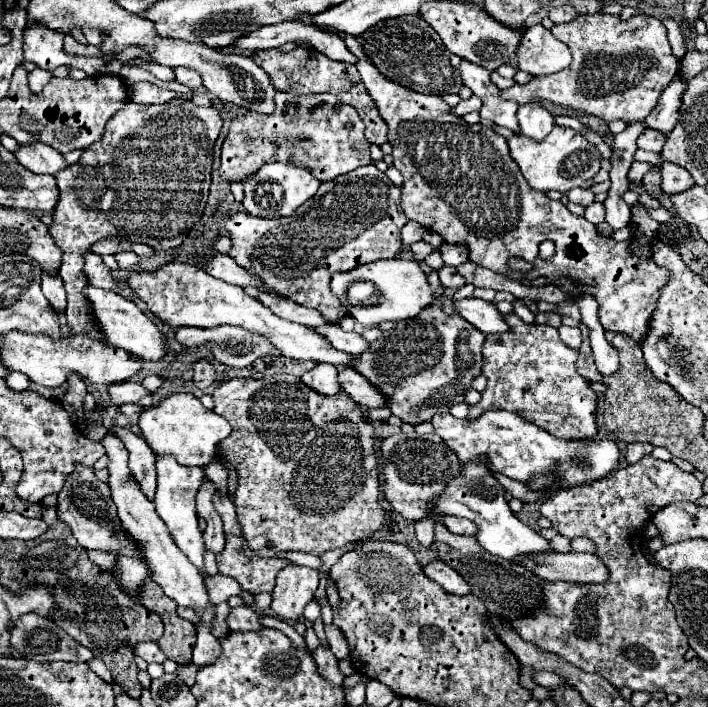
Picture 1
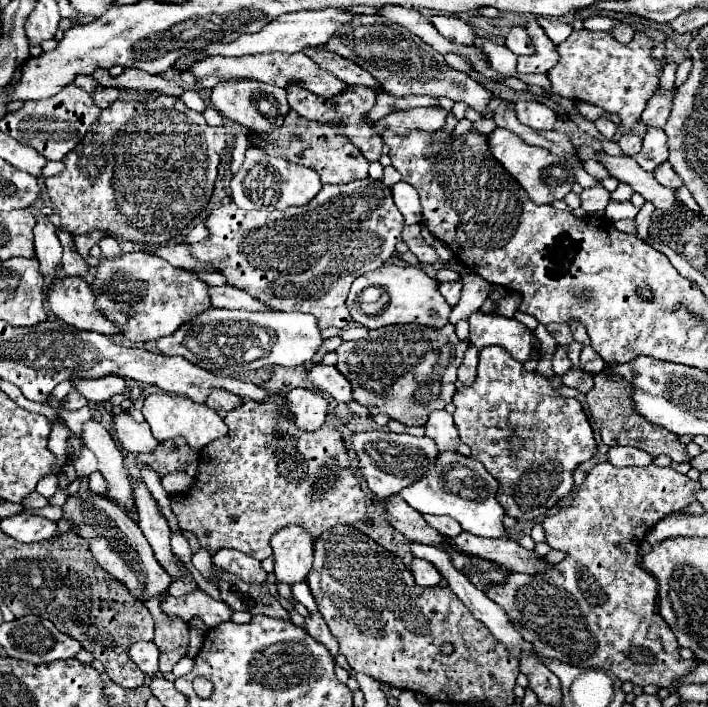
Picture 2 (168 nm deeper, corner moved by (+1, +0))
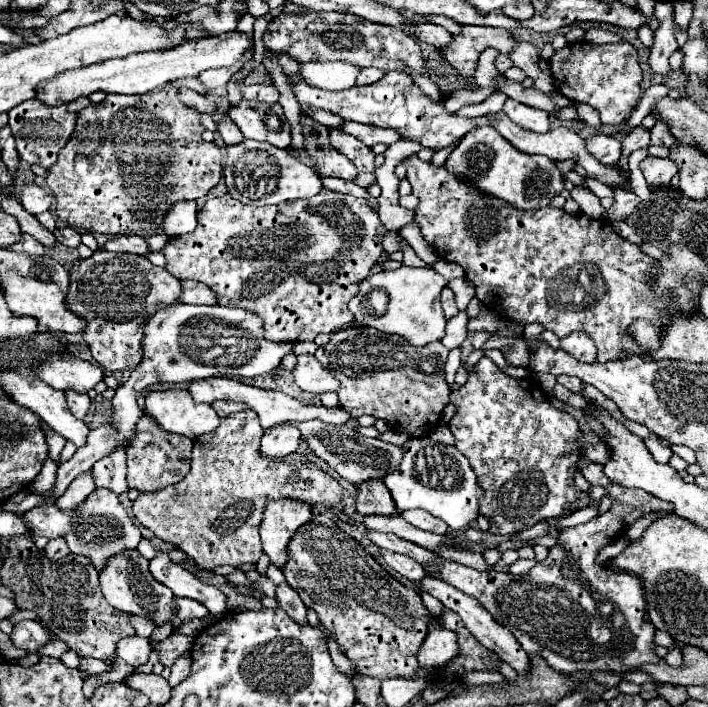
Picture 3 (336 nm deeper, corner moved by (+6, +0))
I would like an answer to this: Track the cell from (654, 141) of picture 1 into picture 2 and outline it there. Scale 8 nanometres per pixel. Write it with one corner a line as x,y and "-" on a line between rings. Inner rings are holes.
625,134
625,136
621,136
617,140
617,144
619,144
619,148
621,148
621,152
625,156
635,156
641,150
641,142
643,140
639,136
635,136
635,134

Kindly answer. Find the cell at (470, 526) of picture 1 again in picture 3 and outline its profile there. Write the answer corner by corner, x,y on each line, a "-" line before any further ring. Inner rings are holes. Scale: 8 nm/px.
408,510
408,512
402,512
402,518
420,530
428,530
434,534
446,534
448,532
446,522
442,522
440,518
434,518
432,514
426,514
426,510

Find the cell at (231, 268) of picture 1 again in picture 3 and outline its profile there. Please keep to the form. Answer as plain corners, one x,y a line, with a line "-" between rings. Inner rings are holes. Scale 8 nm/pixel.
116,236
108,240
104,248
110,252
130,252
130,254
140,254
140,256
148,256
152,252
146,240
140,236

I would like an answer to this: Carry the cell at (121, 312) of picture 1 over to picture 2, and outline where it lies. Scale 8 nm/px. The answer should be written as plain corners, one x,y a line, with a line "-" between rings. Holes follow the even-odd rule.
79,276
57,278
47,288
49,310
69,326
79,330
93,330
105,336
119,334
119,328
113,322
107,322
99,310
95,310
95,296
91,294
89,284

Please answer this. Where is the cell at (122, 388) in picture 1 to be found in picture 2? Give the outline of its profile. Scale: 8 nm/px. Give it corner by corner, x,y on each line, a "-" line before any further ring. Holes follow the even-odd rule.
107,374
107,376
101,376
97,380
79,378
79,380
73,380
73,386
89,402
105,402
113,394
121,394
127,388
125,380
121,376
115,376
115,374

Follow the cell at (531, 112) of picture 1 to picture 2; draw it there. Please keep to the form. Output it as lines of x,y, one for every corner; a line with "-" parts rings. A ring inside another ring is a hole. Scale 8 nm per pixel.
517,102
515,104
517,120
533,130
553,130
557,114
539,102

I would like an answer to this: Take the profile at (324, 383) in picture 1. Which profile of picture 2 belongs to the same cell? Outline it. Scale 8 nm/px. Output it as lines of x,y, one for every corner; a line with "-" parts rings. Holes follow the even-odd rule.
293,388
287,396
289,420
297,424
303,432
319,430
327,416
327,400
323,400
317,392
305,388

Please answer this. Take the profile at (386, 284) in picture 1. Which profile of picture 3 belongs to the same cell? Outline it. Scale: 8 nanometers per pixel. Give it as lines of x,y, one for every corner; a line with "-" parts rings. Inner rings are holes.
400,266
398,270
382,270
378,274
364,278
358,284
358,294
350,300
348,306
358,324
372,326
376,330
390,334
400,334
412,346
424,346
444,336
446,318
440,306
440,292
444,286
446,280
432,268

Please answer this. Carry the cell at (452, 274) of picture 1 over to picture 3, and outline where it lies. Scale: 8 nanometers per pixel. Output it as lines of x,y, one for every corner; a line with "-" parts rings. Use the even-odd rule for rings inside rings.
450,288
442,290
442,308
444,308
446,318
452,318
452,316
458,314
458,308
456,308
456,302
454,302
454,292

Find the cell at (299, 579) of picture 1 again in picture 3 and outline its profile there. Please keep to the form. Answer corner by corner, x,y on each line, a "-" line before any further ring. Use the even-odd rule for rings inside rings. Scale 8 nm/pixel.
296,500
268,502
264,510
264,520
260,524
260,538
264,552
276,568
282,568
288,558
286,546
294,532
312,518
310,506

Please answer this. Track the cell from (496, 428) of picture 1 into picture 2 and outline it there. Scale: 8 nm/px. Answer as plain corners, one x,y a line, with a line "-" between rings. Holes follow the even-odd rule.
439,410
439,412
431,414
431,418
425,426
425,436
435,440
439,450
455,450
457,444
461,444
459,434
455,430
453,416
445,410

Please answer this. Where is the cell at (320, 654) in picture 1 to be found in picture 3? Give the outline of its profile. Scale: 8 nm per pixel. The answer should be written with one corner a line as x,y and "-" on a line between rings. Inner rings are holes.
280,584
278,588
276,588
276,600
280,602
280,608
292,618
292,620
296,620
300,626
304,626
304,624
308,624
308,620
306,620
306,612
308,612
308,608
304,606
304,602
300,600
300,596
288,586
288,584

